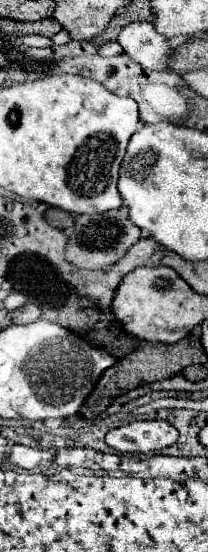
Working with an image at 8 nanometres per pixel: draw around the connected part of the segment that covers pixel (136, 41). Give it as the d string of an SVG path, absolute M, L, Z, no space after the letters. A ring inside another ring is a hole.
M132 22L123 27L117 42L121 44L123 52L129 54L137 64L149 70L163 70L165 58L169 58L171 50L167 46L167 38L155 32L152 23Z

